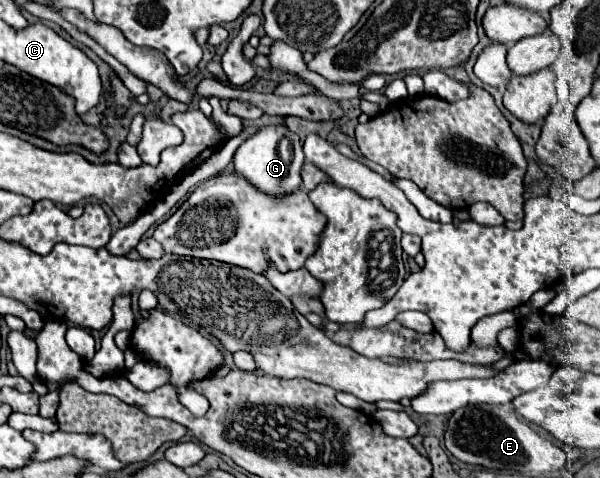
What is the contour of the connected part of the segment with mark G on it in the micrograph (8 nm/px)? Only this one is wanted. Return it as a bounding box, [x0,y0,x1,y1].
[234,125,304,197]

